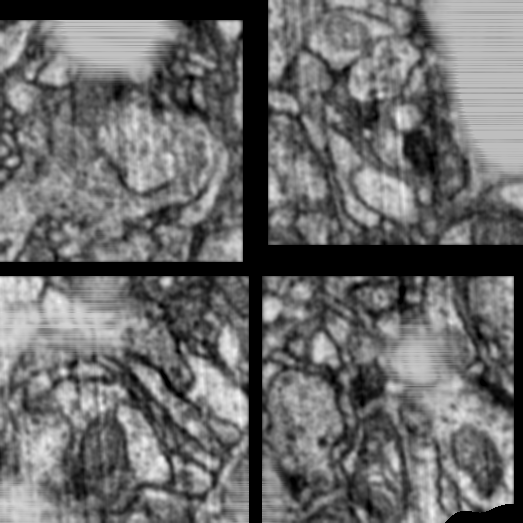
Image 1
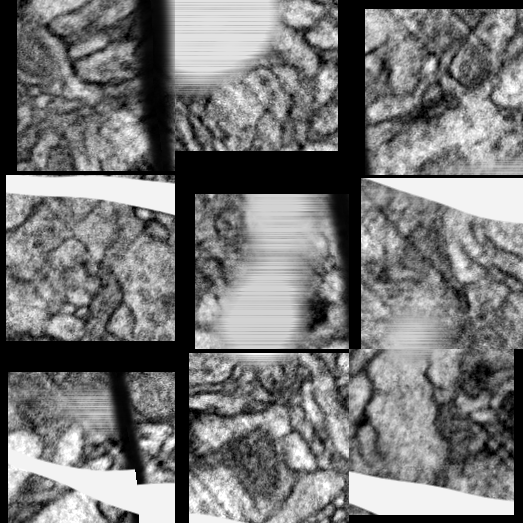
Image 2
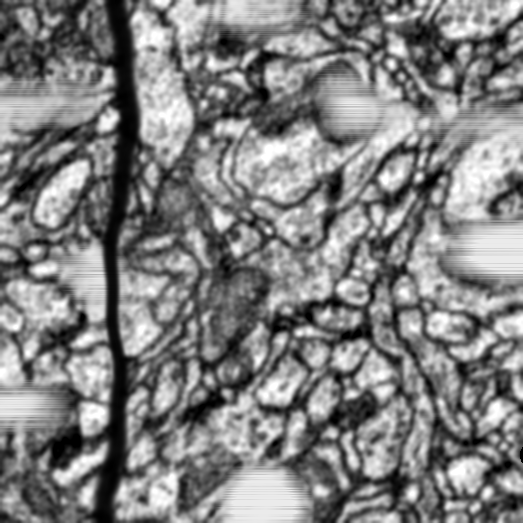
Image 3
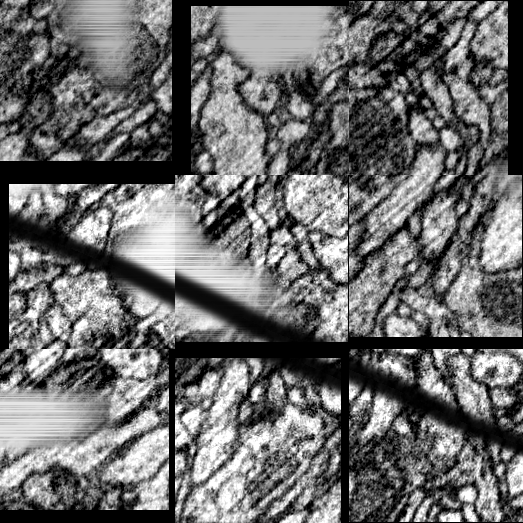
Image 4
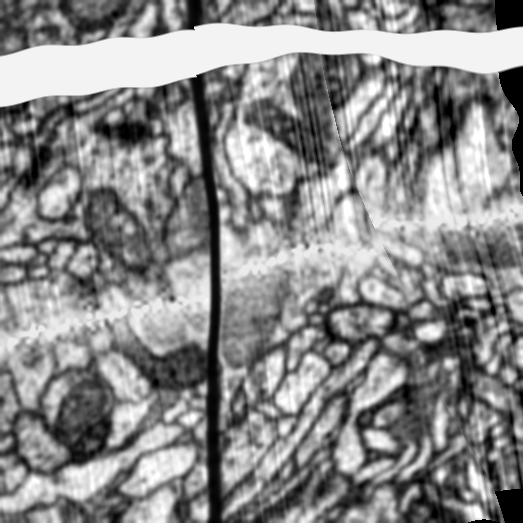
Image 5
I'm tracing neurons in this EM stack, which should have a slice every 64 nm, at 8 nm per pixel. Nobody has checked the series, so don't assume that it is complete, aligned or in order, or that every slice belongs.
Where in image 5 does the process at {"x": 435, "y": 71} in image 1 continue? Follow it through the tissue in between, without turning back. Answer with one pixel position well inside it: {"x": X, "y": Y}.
{"x": 71, "y": 355}

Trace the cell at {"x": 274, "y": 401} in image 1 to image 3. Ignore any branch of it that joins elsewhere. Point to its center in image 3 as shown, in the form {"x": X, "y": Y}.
{"x": 379, "y": 439}

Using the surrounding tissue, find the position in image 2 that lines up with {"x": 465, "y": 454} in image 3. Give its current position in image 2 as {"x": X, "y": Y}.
{"x": 319, "y": 143}

